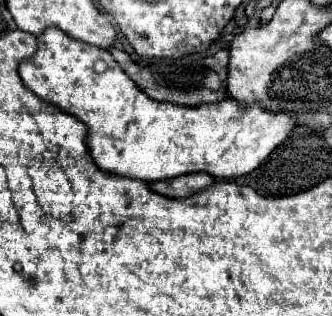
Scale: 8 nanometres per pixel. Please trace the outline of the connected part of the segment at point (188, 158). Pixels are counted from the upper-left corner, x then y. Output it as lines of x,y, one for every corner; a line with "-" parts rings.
56,27
38,37
36,55
22,61
18,73
36,97
86,123
90,131
88,147
100,169
148,183
196,171
216,179
246,175
296,127
290,115
272,115
258,105
242,107
230,99
212,105
202,103
200,107
156,103
124,75
106,49
70,39

